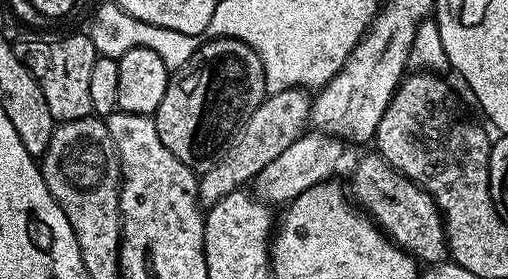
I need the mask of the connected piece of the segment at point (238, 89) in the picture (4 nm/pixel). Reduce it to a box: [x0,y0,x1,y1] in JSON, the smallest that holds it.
[153,37,266,171]

